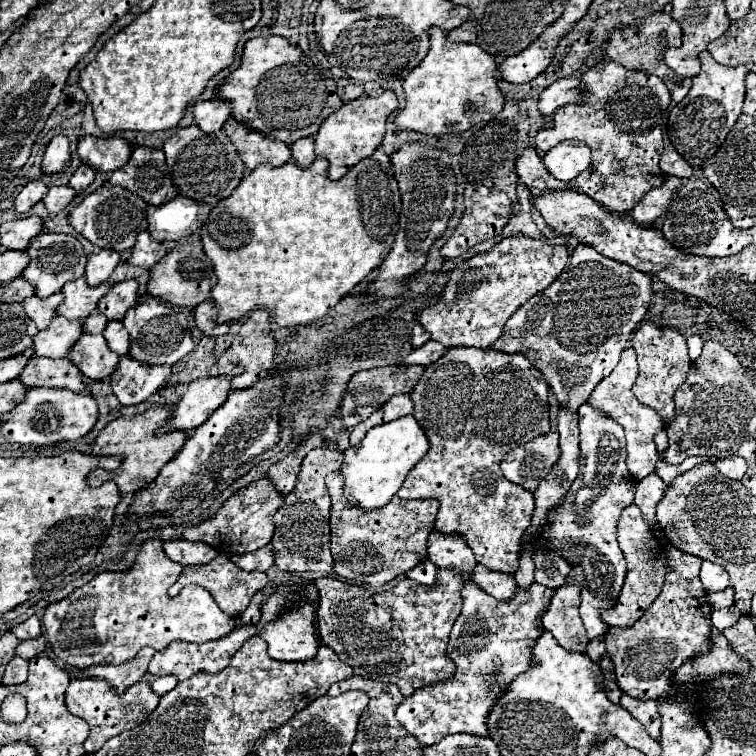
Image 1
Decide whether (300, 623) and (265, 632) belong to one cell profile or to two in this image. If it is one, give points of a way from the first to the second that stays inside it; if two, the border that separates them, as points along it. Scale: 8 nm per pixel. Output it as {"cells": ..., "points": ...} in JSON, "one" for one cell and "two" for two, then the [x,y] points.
{"cells":"one","points":[[287,635]]}

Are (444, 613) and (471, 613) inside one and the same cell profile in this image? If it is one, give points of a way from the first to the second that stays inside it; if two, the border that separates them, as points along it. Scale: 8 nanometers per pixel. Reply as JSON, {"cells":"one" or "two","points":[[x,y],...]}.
{"cells":"two","points":[[455,668],[454,662],[448,659],[446,655],[447,644],[451,628],[462,612],[463,597],[461,592],[467,580]]}

